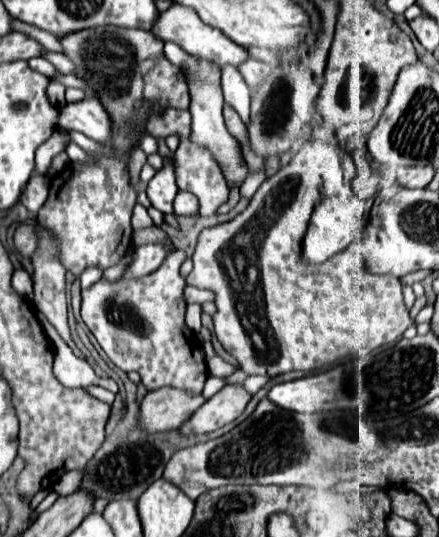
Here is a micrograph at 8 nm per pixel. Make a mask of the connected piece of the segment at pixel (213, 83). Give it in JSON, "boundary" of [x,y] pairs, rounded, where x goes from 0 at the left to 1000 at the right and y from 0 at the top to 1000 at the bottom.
{"boundary":[[[376,78],[371,97],[380,104],[385,115],[394,115],[399,123],[426,123],[431,127],[431,142],[435,142],[435,156],[431,156],[431,175],[435,175],[435,216],[440,216],[440,227],[435,227],[435,264],[449,268],[449,272],[462,272],[472,276],[490,302],[499,305],[522,350],[549,350],[549,343],[558,339],[563,331],[563,305],[558,305],[558,294],[549,287],[549,276],[544,276],[544,264],[517,246],[513,238],[513,223],[508,223],[508,212],[503,212],[503,201],[508,201],[508,175],[503,175],[503,156],[499,156],[499,130],[485,123],[485,119],[472,119],[472,115],[453,115],[449,108],[431,104],[426,97],[412,93],[405,84],[392,78]]]}

